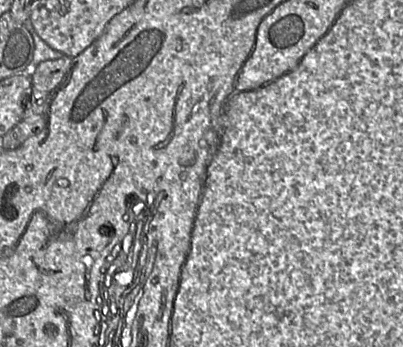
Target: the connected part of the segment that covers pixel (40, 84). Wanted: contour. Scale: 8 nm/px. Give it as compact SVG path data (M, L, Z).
M64 55L55 60L47 60L38 64L27 73L32 82L32 87L40 92L51 92L56 88L71 66L70 57Z

